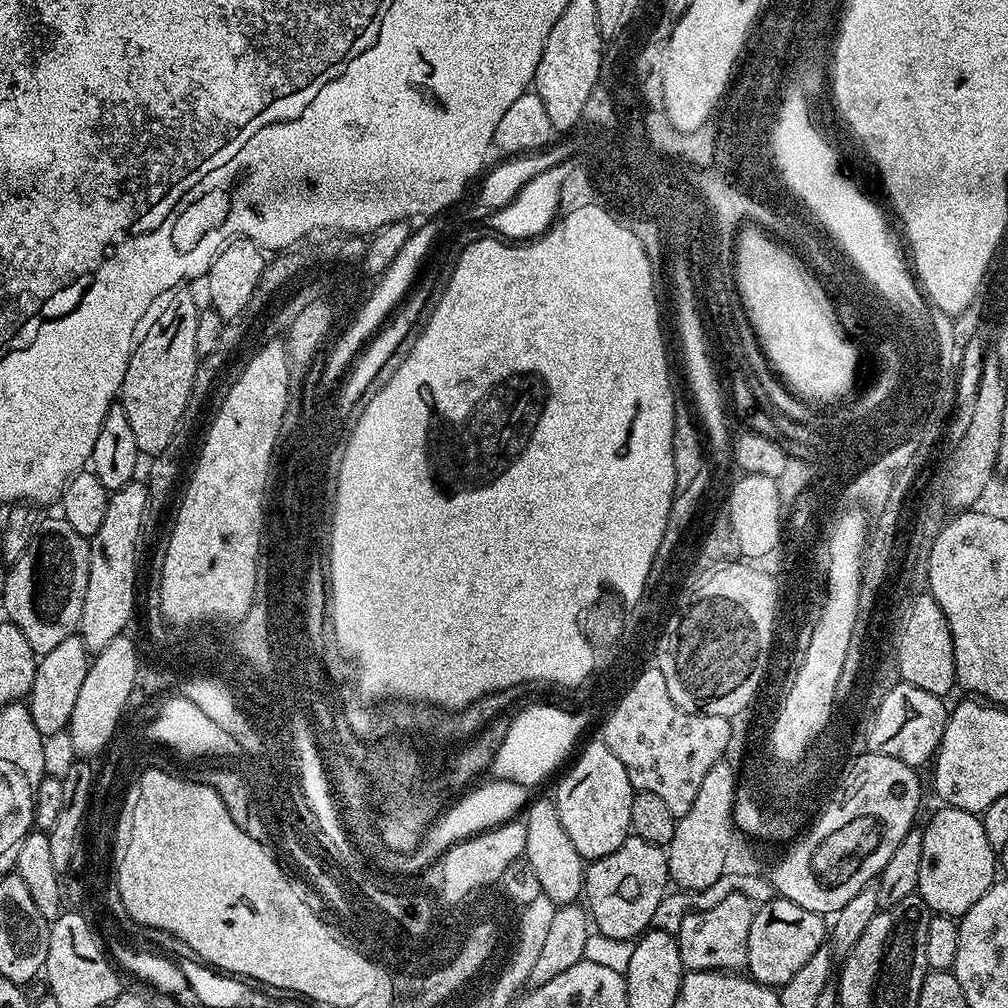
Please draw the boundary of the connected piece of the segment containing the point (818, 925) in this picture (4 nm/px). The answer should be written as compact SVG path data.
M783 898L775 899L761 908L759 905L752 913L746 969L751 979L769 986L779 986L794 978L794 973L802 970L826 944L826 920L821 913L802 910L802 906Z

